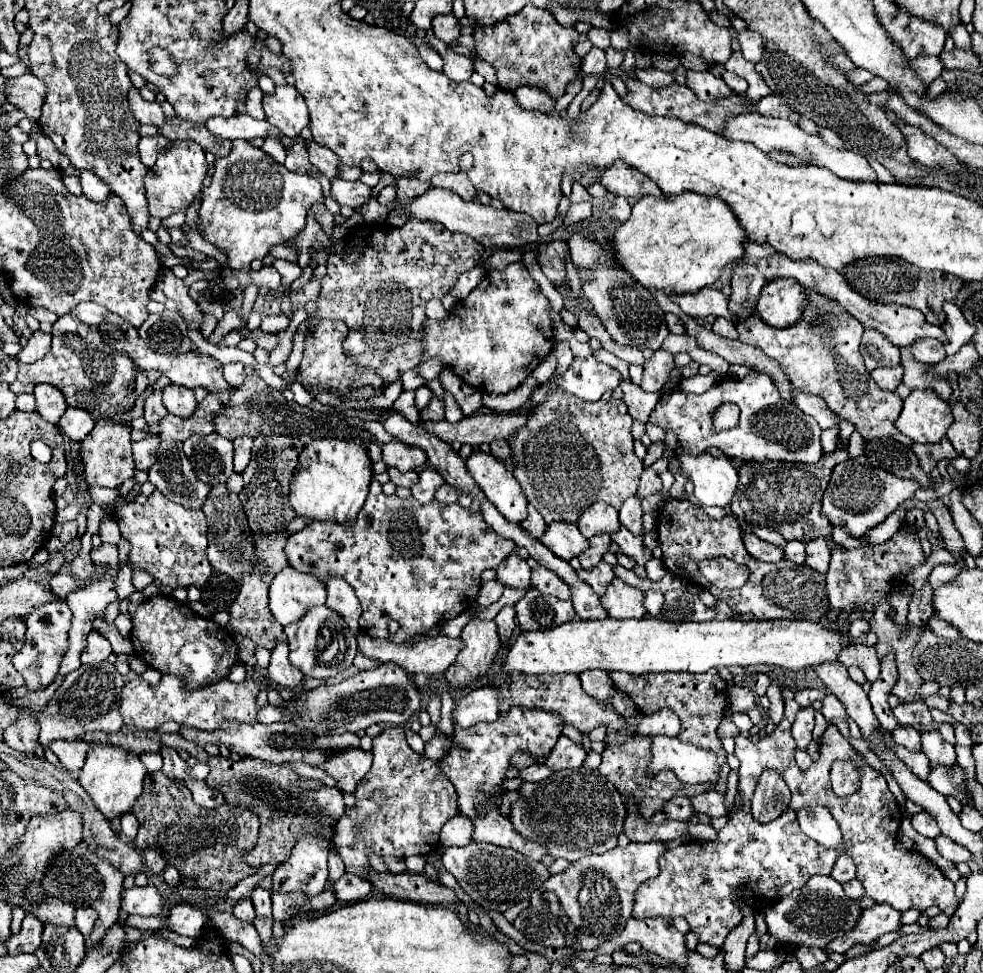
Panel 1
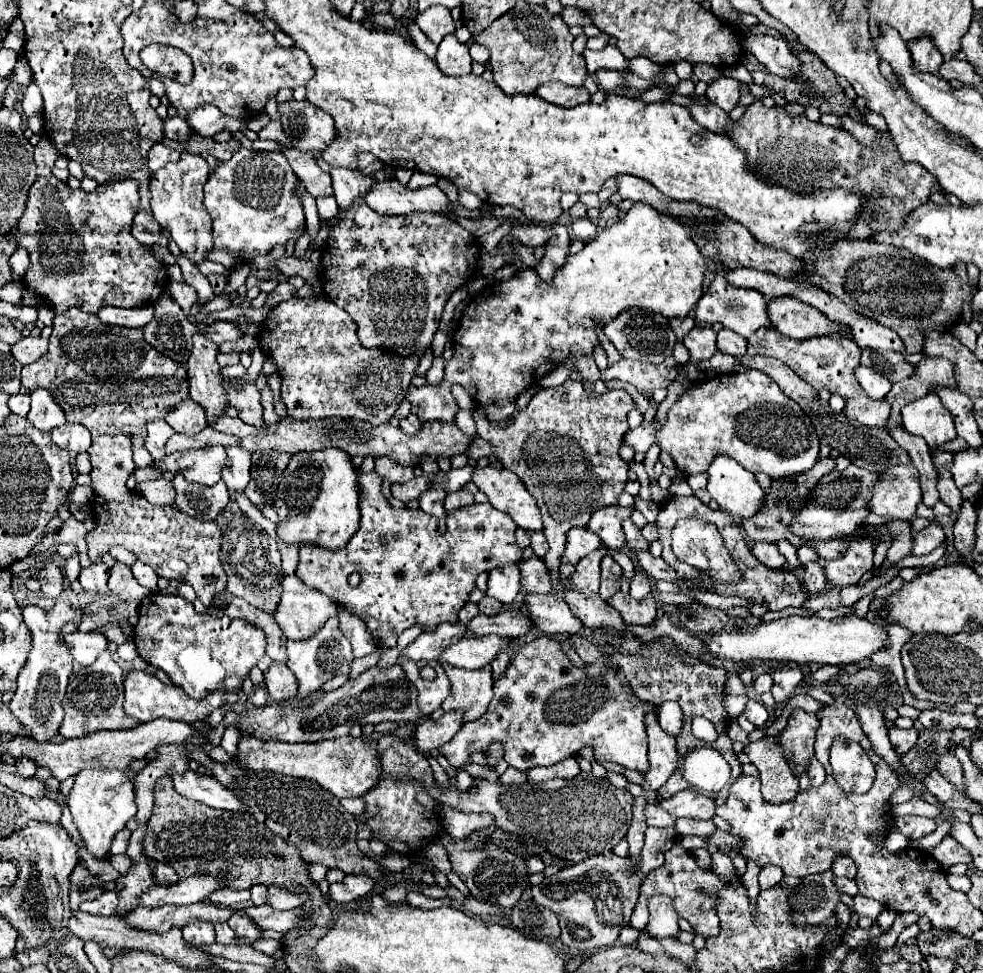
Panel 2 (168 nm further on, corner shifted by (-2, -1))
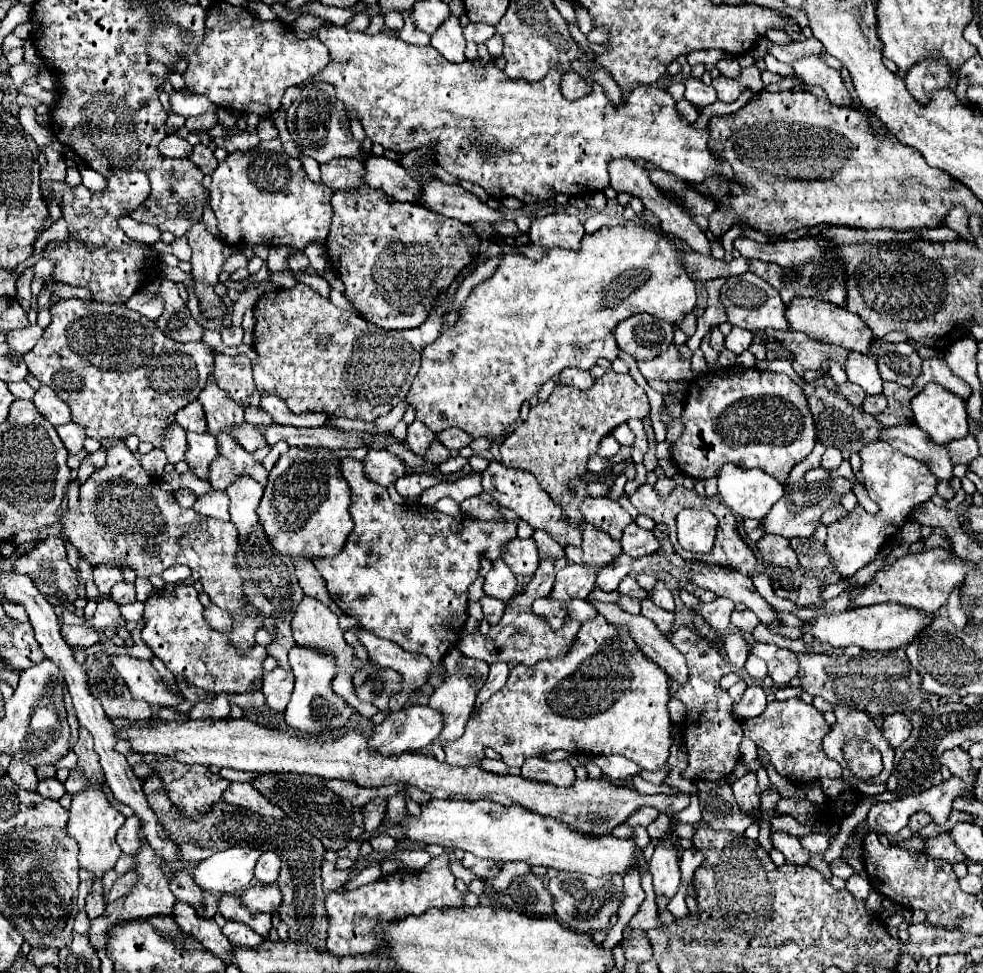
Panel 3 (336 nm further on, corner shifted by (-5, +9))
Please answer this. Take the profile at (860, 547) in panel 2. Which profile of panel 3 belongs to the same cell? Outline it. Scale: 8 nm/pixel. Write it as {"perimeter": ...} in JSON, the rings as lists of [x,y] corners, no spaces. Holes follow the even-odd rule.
{"perimeter":[[[875,441],[859,451],[863,485],[869,497],[879,505],[877,513],[867,513],[859,503],[843,519],[827,525],[827,549],[833,561],[833,571],[843,577],[853,577],[863,565],[871,563],[881,547],[893,539],[903,523],[911,519],[911,513],[917,505],[929,501],[937,493],[937,479],[929,467],[905,453],[893,449],[885,441]]]}

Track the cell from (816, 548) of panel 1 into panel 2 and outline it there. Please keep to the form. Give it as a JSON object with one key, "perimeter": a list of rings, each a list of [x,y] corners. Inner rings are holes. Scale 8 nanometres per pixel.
{"perimeter":[[[810,561],[804,565],[804,583],[810,591],[822,591],[826,589],[826,573],[824,567],[820,565],[820,561]]]}

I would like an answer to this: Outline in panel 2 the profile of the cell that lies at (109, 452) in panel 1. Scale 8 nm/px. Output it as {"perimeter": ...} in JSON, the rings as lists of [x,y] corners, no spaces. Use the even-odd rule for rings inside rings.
{"perimeter":[[[126,433],[92,437],[88,453],[92,459],[92,487],[98,497],[92,501],[96,529],[86,535],[90,561],[100,561],[100,555],[104,555],[112,545],[122,545],[132,551],[142,563],[150,565],[158,573],[158,577],[190,583],[198,599],[210,607],[214,595],[218,595],[226,587],[224,569],[218,557],[218,525],[214,521],[198,521],[170,505],[152,505],[142,495],[135,495],[134,491],[128,489],[126,481],[134,473],[134,461],[132,437],[128,437]]]}

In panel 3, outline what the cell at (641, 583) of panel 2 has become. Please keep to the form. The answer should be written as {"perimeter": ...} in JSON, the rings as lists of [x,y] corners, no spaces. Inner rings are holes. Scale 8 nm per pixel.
{"perimeter":[[[657,581],[655,589],[653,589],[653,591],[649,591],[649,593],[651,593],[651,597],[653,597],[653,603],[655,603],[655,605],[659,605],[659,607],[661,607],[661,609],[665,609],[665,611],[675,611],[673,595],[671,595],[671,591],[665,587],[665,583],[663,583],[663,581]]]}

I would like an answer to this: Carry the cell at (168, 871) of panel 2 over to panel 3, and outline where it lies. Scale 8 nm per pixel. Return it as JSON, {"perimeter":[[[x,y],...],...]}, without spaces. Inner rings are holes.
{"perimeter":[[[175,871],[175,881],[171,883],[171,891],[175,893],[175,897],[179,901],[185,901],[185,903],[193,905],[195,909],[205,905],[203,891],[195,885],[193,877],[189,873],[185,873],[185,871]]]}

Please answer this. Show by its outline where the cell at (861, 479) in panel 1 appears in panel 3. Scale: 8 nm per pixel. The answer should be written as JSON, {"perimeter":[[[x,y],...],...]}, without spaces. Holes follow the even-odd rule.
{"perimeter":[[[823,467],[809,469],[803,479],[793,485],[785,485],[785,495],[775,503],[775,507],[761,519],[761,527],[765,533],[781,535],[781,537],[811,537],[813,529],[819,525],[819,519],[825,509],[833,507],[841,501],[843,493],[851,491],[851,483],[847,479],[833,479]]]}

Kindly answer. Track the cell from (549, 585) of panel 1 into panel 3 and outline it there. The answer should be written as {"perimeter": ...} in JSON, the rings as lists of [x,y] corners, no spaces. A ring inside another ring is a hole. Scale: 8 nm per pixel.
{"perimeter":[[[511,539],[503,545],[501,559],[515,575],[533,575],[539,565],[539,555],[533,539]]]}

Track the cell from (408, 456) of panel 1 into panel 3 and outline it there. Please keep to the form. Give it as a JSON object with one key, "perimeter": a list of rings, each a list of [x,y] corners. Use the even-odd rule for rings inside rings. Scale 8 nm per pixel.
{"perimeter":[[[387,449],[381,451],[369,451],[363,457],[363,471],[365,477],[373,483],[379,483],[381,487],[389,487],[393,485],[399,477],[405,475],[405,467],[401,463],[401,459],[397,459],[393,453],[389,453]]]}

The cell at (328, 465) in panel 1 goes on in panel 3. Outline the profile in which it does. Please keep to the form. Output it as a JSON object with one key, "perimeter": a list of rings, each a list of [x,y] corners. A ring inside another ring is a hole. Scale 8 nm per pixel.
{"perimeter":[[[291,447],[281,459],[275,463],[267,477],[263,499],[257,507],[259,525],[263,527],[263,533],[267,535],[267,541],[271,545],[271,551],[279,555],[287,555],[293,561],[303,559],[321,559],[321,557],[335,557],[341,553],[347,535],[353,529],[351,513],[351,493],[349,487],[339,471],[339,459],[333,455],[333,451],[323,447]]]}

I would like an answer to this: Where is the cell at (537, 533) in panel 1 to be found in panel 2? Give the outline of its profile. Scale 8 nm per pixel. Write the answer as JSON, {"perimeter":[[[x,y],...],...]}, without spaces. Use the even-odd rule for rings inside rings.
{"perimeter":[[[534,531],[534,533],[530,533],[530,541],[532,541],[532,549],[534,549],[534,553],[542,559],[544,553],[548,551],[548,543],[546,543],[544,533],[542,533],[542,531]]]}

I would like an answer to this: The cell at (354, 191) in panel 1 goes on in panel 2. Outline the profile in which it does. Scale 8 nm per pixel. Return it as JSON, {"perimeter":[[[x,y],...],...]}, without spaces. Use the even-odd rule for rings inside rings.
{"perimeter":[[[396,179],[374,183],[362,199],[380,215],[408,215],[412,211],[442,213],[448,209],[448,197],[436,185],[412,191],[400,185]]]}

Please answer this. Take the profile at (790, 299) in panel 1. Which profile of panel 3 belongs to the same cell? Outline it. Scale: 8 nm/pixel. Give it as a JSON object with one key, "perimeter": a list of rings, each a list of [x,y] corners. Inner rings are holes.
{"perimeter":[[[795,299],[795,303],[787,305],[787,321],[791,323],[791,329],[801,331],[805,335],[809,335],[811,339],[817,339],[821,343],[831,343],[831,345],[839,345],[847,351],[859,351],[863,355],[867,355],[871,351],[871,343],[873,343],[873,335],[871,329],[863,323],[863,319],[859,319],[859,315],[849,313],[843,307],[835,307],[827,301],[815,301],[815,299]]]}

